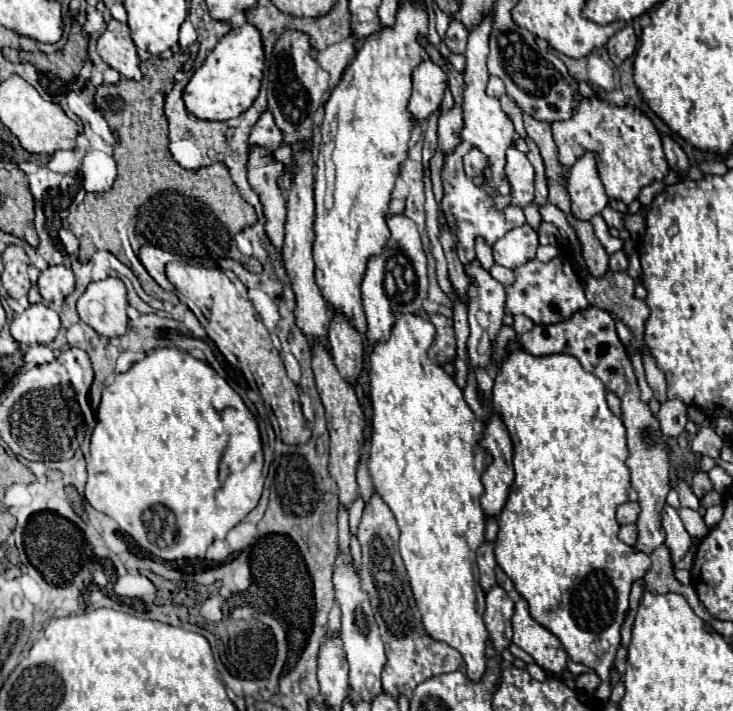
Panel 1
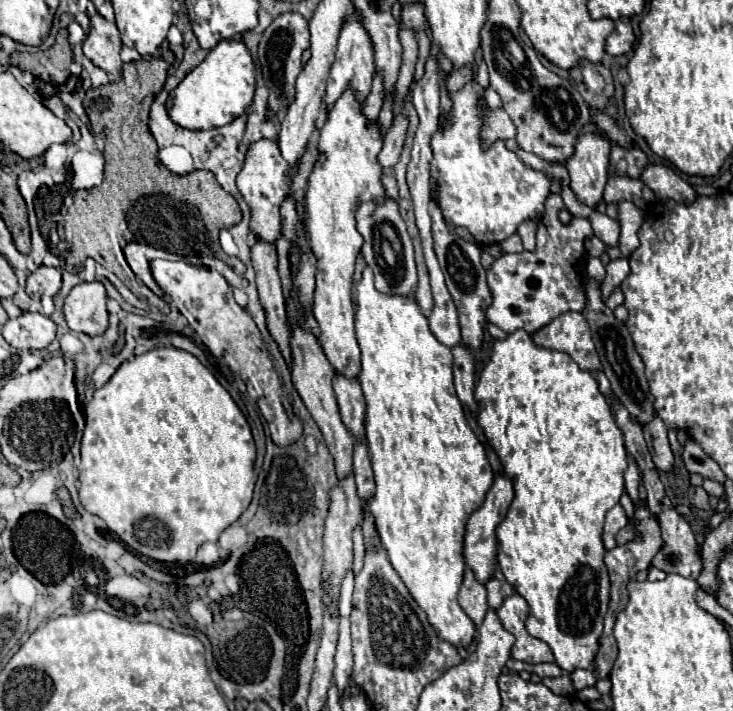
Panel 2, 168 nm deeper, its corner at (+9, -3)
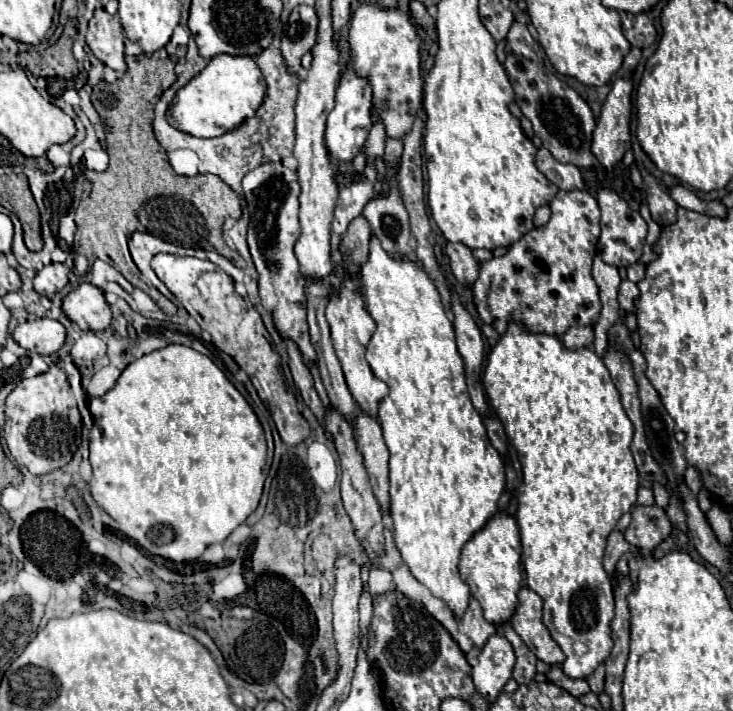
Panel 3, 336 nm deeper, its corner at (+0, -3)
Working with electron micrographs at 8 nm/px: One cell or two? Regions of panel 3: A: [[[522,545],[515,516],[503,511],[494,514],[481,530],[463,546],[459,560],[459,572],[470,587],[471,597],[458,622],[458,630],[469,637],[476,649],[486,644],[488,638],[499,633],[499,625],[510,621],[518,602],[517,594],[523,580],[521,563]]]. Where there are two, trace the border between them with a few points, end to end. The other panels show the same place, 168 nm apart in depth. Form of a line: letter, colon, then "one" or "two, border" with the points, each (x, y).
A: two, border (471, 596), (479, 604), (482, 614), (489, 621), (498, 625)

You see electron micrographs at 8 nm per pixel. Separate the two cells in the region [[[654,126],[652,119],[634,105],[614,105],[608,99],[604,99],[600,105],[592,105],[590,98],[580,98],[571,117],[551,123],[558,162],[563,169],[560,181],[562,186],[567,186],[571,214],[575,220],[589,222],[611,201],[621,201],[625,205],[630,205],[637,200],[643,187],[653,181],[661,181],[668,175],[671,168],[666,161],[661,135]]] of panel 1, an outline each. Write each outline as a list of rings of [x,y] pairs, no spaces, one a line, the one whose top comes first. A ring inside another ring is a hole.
[[[580,98],[571,117],[551,123],[558,162],[563,169],[562,186],[567,186],[574,163],[585,153],[594,153],[598,175],[609,202],[621,201],[630,205],[637,200],[643,187],[663,180],[671,169],[663,151],[661,135],[654,126],[652,119],[634,105],[614,105],[608,99],[600,105],[592,105],[592,99]]]
[[[585,153],[570,169],[567,182],[571,214],[575,220],[589,222],[609,205],[600,181],[594,153]]]

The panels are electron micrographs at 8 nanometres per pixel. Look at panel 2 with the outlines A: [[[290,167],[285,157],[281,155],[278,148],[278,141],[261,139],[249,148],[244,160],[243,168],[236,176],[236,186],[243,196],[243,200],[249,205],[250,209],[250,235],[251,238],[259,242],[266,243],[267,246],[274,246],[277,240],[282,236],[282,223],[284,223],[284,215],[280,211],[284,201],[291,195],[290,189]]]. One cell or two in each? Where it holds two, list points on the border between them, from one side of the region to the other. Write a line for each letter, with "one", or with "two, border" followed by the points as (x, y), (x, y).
A: one

